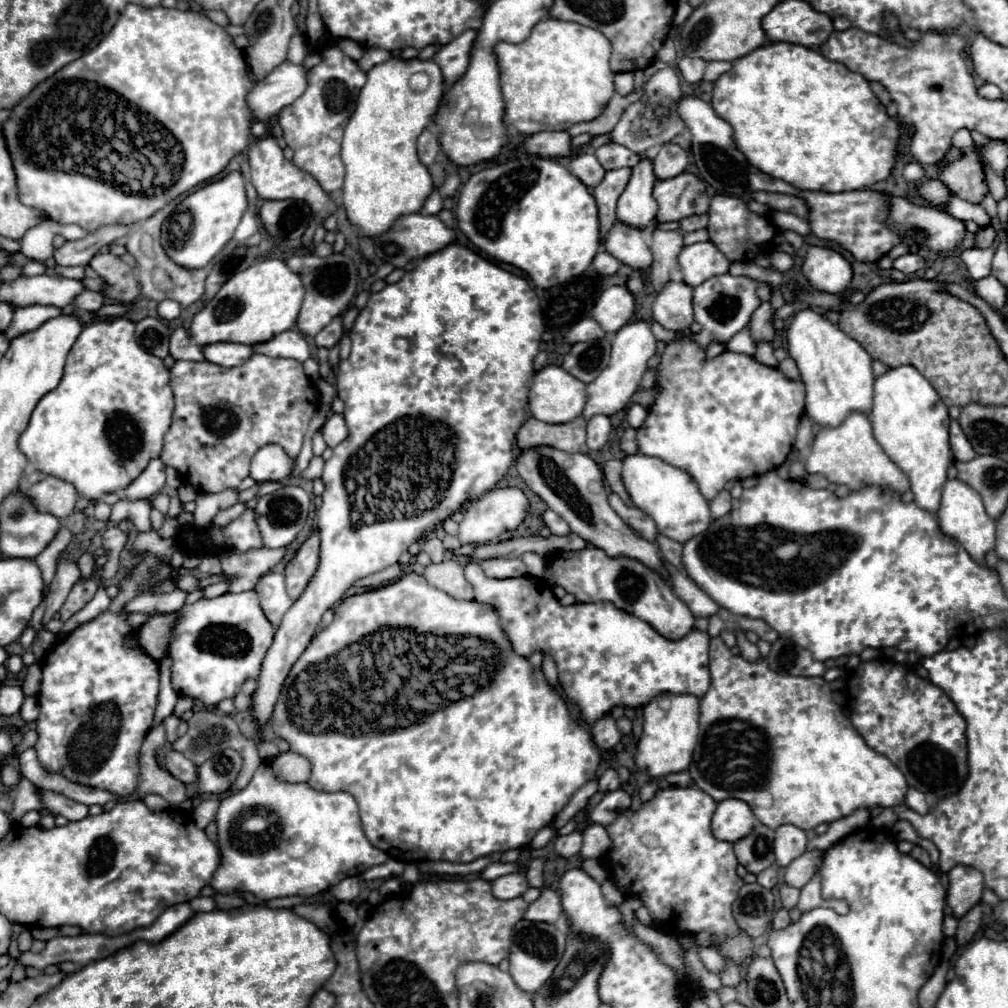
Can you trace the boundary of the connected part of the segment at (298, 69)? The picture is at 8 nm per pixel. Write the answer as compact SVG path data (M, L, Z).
M285 60L267 78L257 82L247 96L255 120L269 120L297 100L307 88L307 72L309 70L303 64L291 64Z

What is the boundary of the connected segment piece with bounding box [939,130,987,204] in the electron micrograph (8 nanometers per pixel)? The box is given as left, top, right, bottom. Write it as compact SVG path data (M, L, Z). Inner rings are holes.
M959 130L953 136L953 146L961 152L961 158L947 164L939 180L959 198L971 204L979 204L987 194L987 182L985 182L983 166L979 164L979 158L975 154L975 142L971 138L971 132Z

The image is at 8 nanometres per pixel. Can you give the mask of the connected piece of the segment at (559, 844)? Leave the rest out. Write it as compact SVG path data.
M571 832L567 836L555 838L555 852L563 858L575 856L583 846L583 834L581 832Z

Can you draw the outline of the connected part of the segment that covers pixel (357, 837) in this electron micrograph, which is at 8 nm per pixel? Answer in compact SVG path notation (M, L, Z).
M263 762L247 788L221 800L215 816L219 868L211 878L215 894L251 892L259 900L273 900L285 896L313 896L339 884L347 876L359 876L371 866L383 864L387 854L375 848L363 834L357 802L347 792L317 792L309 784L283 782L275 776L271 764Z

